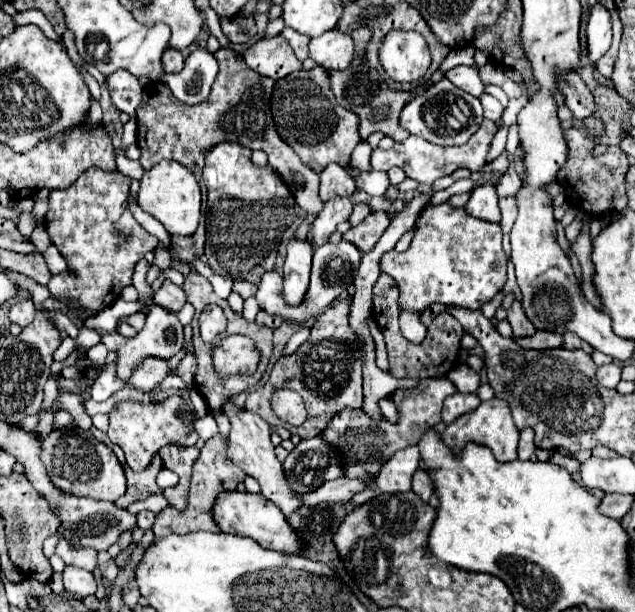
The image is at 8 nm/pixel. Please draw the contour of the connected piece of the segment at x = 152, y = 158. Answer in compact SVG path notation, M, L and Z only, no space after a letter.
M219 49L215 57L219 61L219 75L211 87L209 97L199 105L183 107L179 101L175 101L169 89L163 87L163 83L153 83L147 87L149 103L137 107L137 147L141 151L139 161L143 169L147 171L163 159L173 159L199 175L199 171L203 171L205 149L221 141L241 143L251 151L263 149L269 155L269 167L277 171L277 175L281 175L281 179L285 179L287 187L293 191L295 203L303 211L317 215L323 207L323 201L317 193L319 175L313 169L305 167L297 153L289 145L285 145L285 141L277 135L273 123L271 91L275 81L251 71L231 49Z

